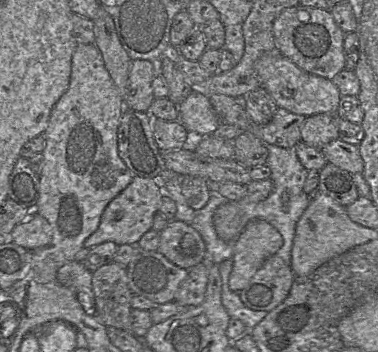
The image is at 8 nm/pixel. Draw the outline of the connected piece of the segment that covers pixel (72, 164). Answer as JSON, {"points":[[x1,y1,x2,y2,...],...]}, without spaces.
{"points":[[95,44,77,45,72,57,69,87,54,105,43,134,45,148,39,198,34,209,51,227,50,246,61,250,68,260,82,261,84,241,98,228,104,209,134,178,118,154,117,130,125,110,125,99,106,69,98,47]]}

